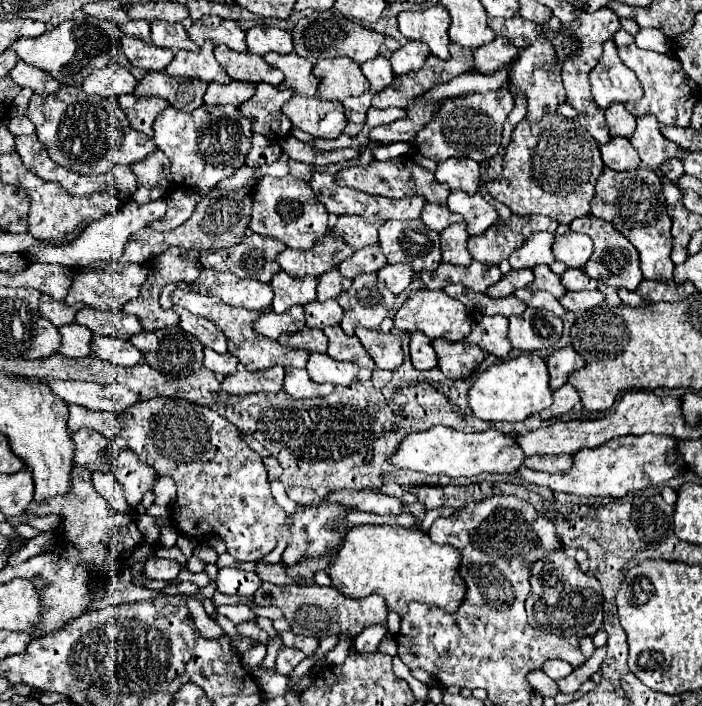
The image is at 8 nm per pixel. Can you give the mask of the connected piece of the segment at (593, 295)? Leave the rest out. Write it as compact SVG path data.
M580 290L580 292L566 292L560 298L560 304L576 314L584 314L590 308L598 306L604 300L604 294L600 290Z

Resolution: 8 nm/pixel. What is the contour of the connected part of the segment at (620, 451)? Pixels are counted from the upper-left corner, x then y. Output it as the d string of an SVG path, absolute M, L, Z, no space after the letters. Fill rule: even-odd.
M644 434L642 436L622 436L620 440L610 440L608 444L602 444L600 448L592 450L580 450L572 456L572 466L566 472L534 472L526 466L518 468L516 474L522 476L528 484L544 486L554 492L564 492L564 494L576 494L576 496L586 496L586 498L598 498L598 496L612 496L612 498L622 498L628 492L650 488L664 484L666 480L674 478L680 474L680 464L664 464L664 452L668 448L676 448L676 440L670 436L660 436L655 434Z

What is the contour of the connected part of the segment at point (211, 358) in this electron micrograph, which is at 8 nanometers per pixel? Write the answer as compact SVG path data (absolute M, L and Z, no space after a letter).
M204 348L204 360L202 360L202 364L204 364L206 368L210 368L212 372L220 374L220 376L228 376L228 374L236 372L238 358L232 356L230 352L218 354L218 352L214 352L212 348Z

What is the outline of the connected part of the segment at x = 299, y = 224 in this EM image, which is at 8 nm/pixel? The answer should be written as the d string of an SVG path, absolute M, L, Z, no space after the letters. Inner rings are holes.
M290 174L282 178L262 176L254 188L252 188L252 220L250 230L264 236L274 236L282 240L288 248L294 250L310 250L318 242L324 240L328 226L328 212L322 208L322 204L316 200L310 184L304 180L298 180Z

